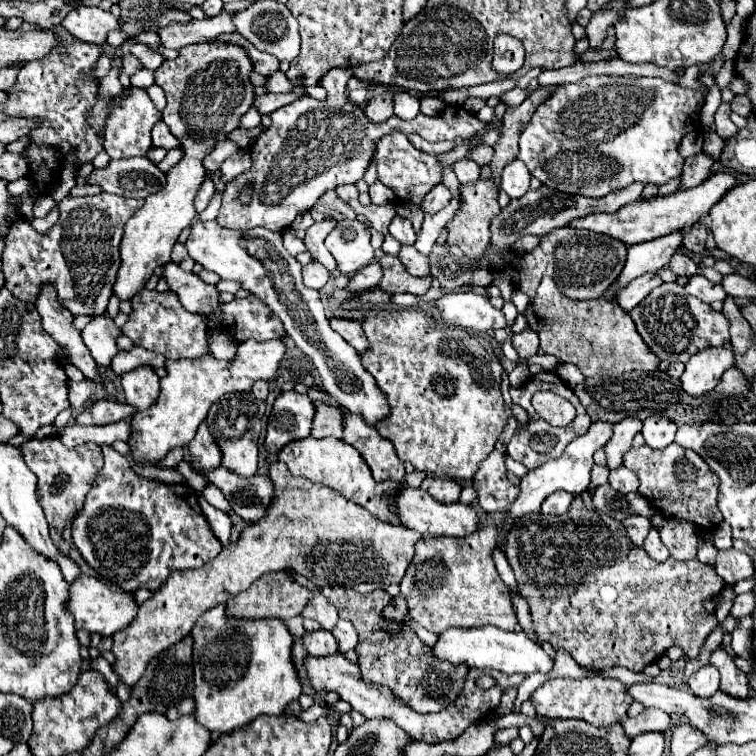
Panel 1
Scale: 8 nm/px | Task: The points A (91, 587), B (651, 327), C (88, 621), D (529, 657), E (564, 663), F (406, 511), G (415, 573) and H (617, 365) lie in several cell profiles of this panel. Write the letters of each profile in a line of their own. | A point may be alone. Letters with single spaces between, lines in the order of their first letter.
A C
B
D
E
F
G
H

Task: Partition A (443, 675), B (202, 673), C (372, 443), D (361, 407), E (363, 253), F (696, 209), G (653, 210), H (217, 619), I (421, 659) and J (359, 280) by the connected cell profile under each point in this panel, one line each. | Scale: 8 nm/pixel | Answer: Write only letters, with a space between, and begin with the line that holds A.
A I
B H
C
D
E
F G
J

